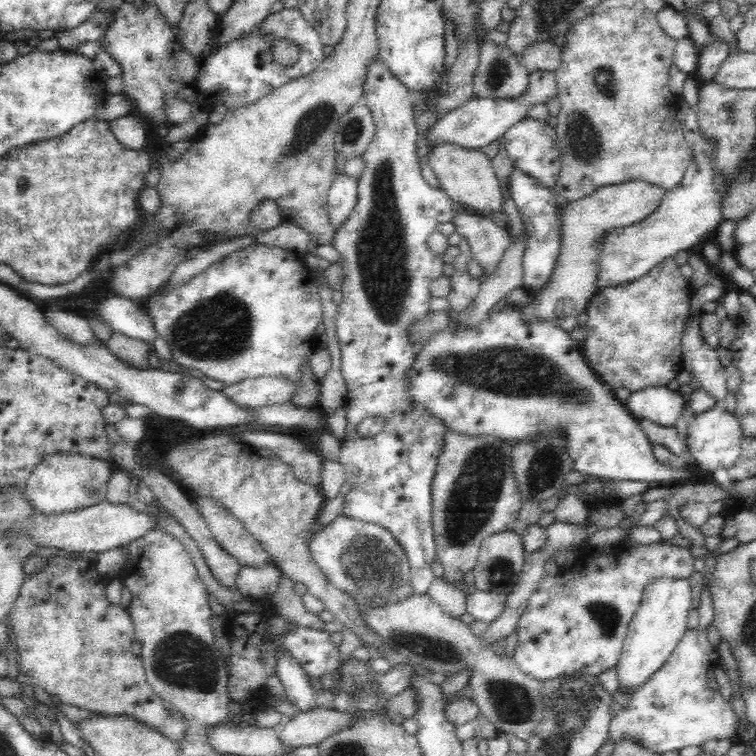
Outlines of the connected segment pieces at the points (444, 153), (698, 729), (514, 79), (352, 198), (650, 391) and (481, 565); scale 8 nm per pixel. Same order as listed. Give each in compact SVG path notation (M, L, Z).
M438 144L427 153L430 168L436 173L439 188L444 191L454 203L459 203L465 210L479 214L496 214L502 212L502 191L493 169L491 159L478 150L470 150L455 144Z
M688 629L682 640L677 644L672 654L667 658L664 666L661 666L654 674L638 686L638 690L632 694L631 701L618 714L611 715L608 737L615 743L631 738L646 747L646 750L657 754L665 754L686 748L686 746L701 746L703 742L728 738L738 741L737 719L730 703L725 701L718 691L718 682L714 676L714 669L720 666L719 654L715 646L709 641L706 631L700 629Z
M484 41L479 45L479 63L473 78L473 93L475 97L484 98L520 98L526 94L530 72L522 60L514 55L514 51L505 43L499 46L492 41Z
M344 170L341 173L336 172L335 179L332 181L327 194L327 201L328 216L335 230L348 218L356 204L356 177L348 175Z
M666 386L646 387L632 392L624 402L637 420L650 420L659 426L674 427L687 402L678 391Z
M513 530L491 534L481 542L478 562L472 570L474 588L507 595L518 582L525 560L520 535Z

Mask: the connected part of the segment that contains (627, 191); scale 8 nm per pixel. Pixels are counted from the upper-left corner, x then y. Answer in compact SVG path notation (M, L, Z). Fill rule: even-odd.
M626 181L615 185L606 185L597 188L592 194L579 198L577 201L569 201L562 212L561 220L561 248L558 254L558 262L554 266L554 273L551 275L551 282L542 292L532 292L536 300L528 304L523 310L523 320L544 320L545 322L554 322L555 326L571 331L578 327L576 318L587 311L590 300L595 296L596 278L598 278L597 268L597 248L599 247L599 238L610 229L630 226L649 214L652 214L662 202L666 189L646 181Z

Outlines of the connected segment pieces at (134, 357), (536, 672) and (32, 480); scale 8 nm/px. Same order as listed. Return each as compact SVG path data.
M113 332L110 340L106 342L108 349L118 359L130 364L134 368L147 369L148 356L153 346L137 339L129 338L124 334Z
M656 541L630 547L622 554L588 556L584 562L578 562L568 570L560 569L555 576L544 575L527 598L526 608L515 626L518 641L513 661L522 672L540 681L562 675L602 674L617 663L632 616L640 606L644 586L654 578L690 579L695 571L694 560L689 549Z
M78 451L50 453L30 473L24 493L34 507L46 514L85 509L105 500L108 478L115 468L111 460L90 457Z

